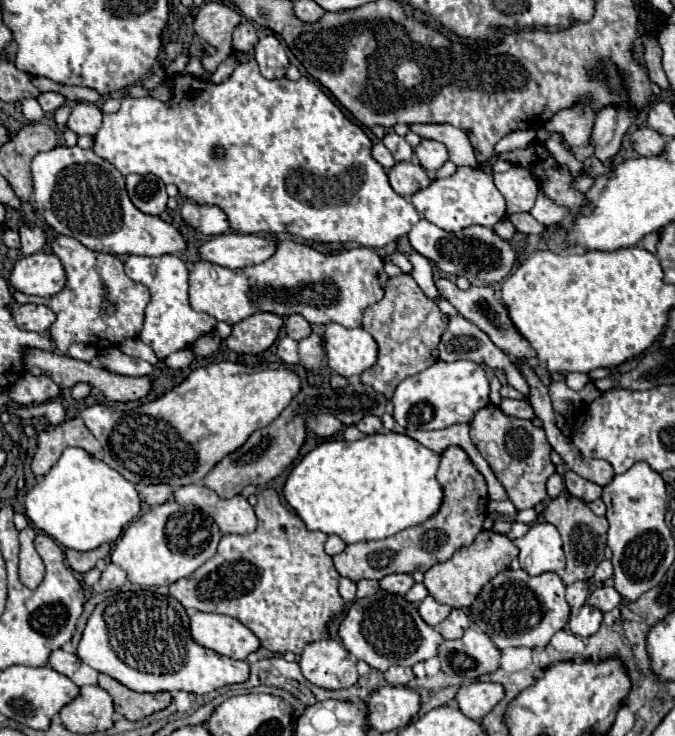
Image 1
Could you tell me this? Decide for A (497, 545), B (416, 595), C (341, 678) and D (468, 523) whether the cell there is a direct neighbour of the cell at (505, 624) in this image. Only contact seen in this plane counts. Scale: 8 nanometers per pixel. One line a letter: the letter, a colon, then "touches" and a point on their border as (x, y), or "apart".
A: touches (484, 585)
B: apart
C: apart
D: apart

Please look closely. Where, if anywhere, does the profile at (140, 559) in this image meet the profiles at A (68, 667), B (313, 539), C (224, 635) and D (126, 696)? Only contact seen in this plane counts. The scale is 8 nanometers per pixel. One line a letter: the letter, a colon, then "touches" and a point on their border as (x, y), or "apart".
A: apart
B: touches (200, 566)
C: apart
D: apart

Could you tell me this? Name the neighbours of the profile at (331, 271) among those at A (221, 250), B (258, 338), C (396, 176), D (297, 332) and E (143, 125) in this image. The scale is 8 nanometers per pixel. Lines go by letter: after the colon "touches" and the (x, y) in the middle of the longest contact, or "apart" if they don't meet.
A: touches (247, 265)
B: touches (258, 311)
C: apart
D: touches (302, 317)
E: touches (295, 238)

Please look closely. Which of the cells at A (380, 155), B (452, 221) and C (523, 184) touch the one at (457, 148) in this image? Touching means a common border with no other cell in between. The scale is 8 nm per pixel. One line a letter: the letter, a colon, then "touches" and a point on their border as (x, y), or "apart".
A: apart
B: touches (467, 165)
C: apart

